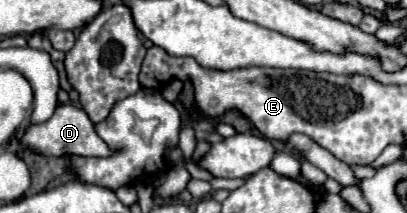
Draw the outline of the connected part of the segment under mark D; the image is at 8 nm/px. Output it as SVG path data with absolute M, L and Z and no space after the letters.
M60 104L54 112L54 116L50 120L46 120L44 124L34 124L26 128L24 134L24 142L46 156L64 156L64 154L74 154L74 156L82 156L82 158L104 158L104 156L112 156L116 154L96 132L96 124L88 118L88 114L72 104Z

